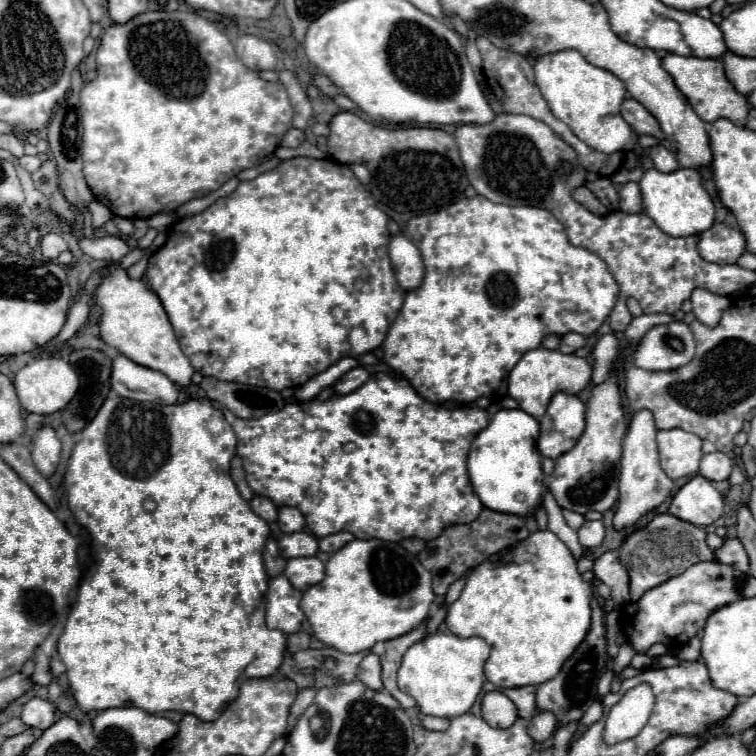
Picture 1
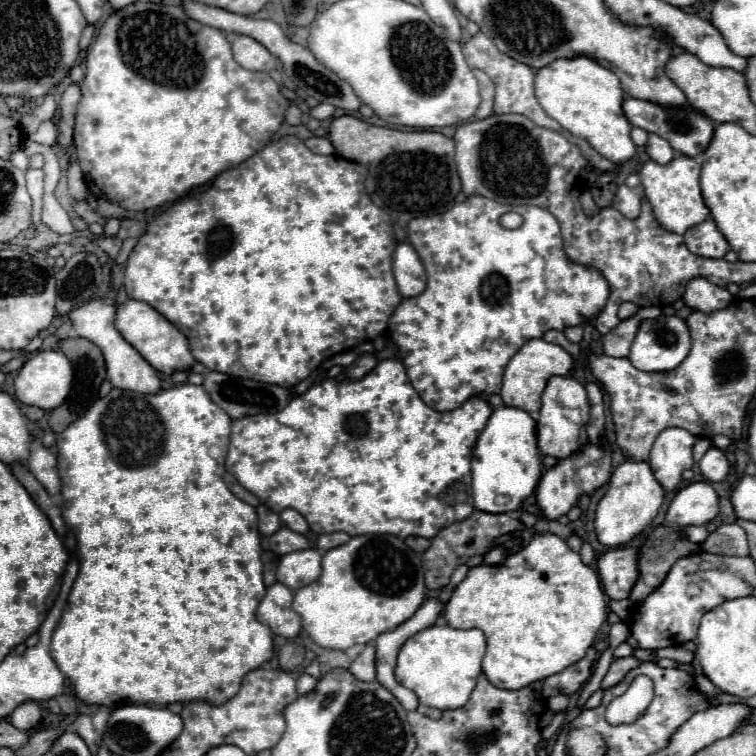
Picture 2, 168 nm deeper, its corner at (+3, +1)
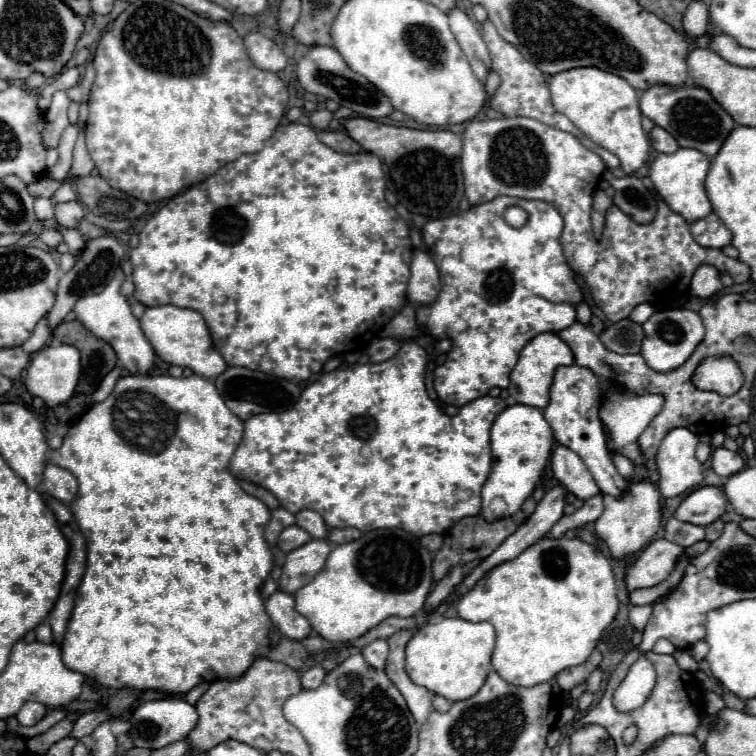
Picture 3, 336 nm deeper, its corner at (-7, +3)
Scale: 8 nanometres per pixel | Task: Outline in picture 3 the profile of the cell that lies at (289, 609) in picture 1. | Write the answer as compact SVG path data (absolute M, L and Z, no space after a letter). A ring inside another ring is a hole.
M276 590L268 600L266 600L266 612L272 620L272 624L290 640L302 640L310 634L310 622L294 610L296 602L294 596L288 592Z

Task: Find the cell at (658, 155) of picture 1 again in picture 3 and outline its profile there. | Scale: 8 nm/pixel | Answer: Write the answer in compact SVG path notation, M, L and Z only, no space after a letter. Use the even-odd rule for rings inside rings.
M654 126L652 128L652 132L648 134L650 136L650 142L652 142L652 148L656 150L656 152L664 152L664 154L672 154L672 152L676 152L680 146L678 146L678 142L664 130L664 128L660 128L660 126Z

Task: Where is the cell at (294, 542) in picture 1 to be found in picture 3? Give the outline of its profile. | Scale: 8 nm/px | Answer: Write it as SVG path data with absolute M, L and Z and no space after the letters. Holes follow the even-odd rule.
M288 526L278 538L278 548L282 552L290 552L290 550L300 548L300 544L306 544L308 540L310 540L308 532L304 532L300 526Z

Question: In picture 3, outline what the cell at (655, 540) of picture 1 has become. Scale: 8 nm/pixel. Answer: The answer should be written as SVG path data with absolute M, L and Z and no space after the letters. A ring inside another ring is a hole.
M682 554L682 556L678 558L678 562L676 562L674 572L668 576L668 580L664 580L662 584L654 586L654 588L634 590L634 592L630 594L630 602L632 602L632 604L636 604L636 606L644 606L644 604L654 604L658 598L662 598L662 596L670 594L670 592L676 588L676 584L682 580L682 574L684 574L686 566L688 566L688 556L686 556L686 554Z

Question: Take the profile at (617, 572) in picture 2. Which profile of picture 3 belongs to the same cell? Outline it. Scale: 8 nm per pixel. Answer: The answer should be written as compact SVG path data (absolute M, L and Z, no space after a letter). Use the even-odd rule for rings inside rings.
M664 538L650 542L642 554L630 566L626 566L626 590L634 592L640 588L650 588L666 580L682 552L682 546Z

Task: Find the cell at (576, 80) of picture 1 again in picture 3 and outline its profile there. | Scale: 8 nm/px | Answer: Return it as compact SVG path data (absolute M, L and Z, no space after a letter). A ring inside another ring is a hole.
M572 68L568 72L558 72L556 76L544 76L548 78L548 92L552 94L554 108L570 118L592 142L616 154L626 174L636 172L646 162L650 142L640 124L638 94L624 78L600 68Z

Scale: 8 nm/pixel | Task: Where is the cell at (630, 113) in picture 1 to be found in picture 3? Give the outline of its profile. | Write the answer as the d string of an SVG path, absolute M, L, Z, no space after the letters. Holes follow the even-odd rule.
M652 86L640 98L640 110L656 126L668 130L682 148L694 148L706 156L714 156L724 144L730 130L736 122L722 110L722 106L710 96L708 90L696 86L670 88L670 86Z

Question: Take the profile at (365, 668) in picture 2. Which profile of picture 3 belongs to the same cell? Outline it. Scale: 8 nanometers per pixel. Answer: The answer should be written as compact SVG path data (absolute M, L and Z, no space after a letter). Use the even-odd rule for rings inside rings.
M374 640L368 646L364 646L362 650L364 660L376 668L376 670L384 670L386 664L386 656L388 656L388 642L386 640Z

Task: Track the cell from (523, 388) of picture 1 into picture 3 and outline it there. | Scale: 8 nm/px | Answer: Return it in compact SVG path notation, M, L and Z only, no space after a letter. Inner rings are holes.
M544 332L538 334L536 338L532 338L524 350L520 352L518 364L514 366L512 374L510 374L510 386L508 386L508 394L518 402L518 404L526 404L526 406L534 406L534 408L546 408L548 406L548 390L552 386L552 378L558 366L572 366L574 364L574 356L572 350L568 348L568 344L564 344L556 334L552 332Z

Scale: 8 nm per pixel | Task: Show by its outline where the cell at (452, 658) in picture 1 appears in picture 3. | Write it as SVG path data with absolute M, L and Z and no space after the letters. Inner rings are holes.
M444 618L436 624L424 624L406 646L406 672L414 684L444 696L450 702L474 696L488 672L496 632L488 622L466 622L462 618Z

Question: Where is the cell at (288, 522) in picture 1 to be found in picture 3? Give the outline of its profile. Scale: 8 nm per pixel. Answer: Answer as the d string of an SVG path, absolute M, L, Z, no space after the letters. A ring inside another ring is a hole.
M300 510L296 514L296 524L300 528L304 528L312 538L326 538L326 534L328 534L328 528L326 528L322 516L314 510Z

